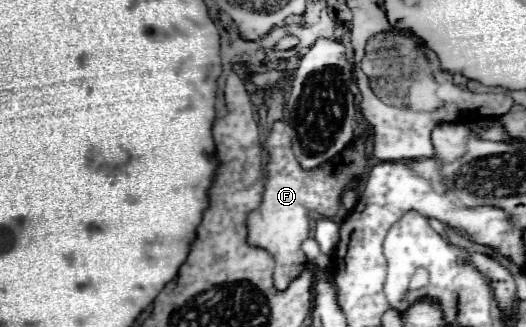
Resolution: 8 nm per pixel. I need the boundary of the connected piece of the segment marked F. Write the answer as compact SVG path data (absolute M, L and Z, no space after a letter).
M274 123L274 127L276 129L272 129L270 137L266 139L268 163L266 163L262 205L248 215L246 225L248 225L248 245L266 249L274 257L276 261L274 287L284 291L306 269L308 259L302 255L300 249L300 243L310 233L306 211L318 211L324 217L334 217L340 209L340 195L344 187L356 177L360 179L366 177L366 153L364 153L364 141L358 139L354 141L354 145L348 145L338 157L334 157L330 167L326 163L316 171L304 171L294 159L288 125Z

